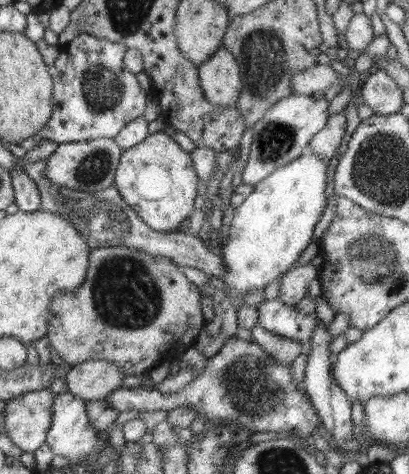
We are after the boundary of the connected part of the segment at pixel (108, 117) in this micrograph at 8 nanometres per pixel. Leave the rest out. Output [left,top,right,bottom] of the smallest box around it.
[20,33,147,150]

